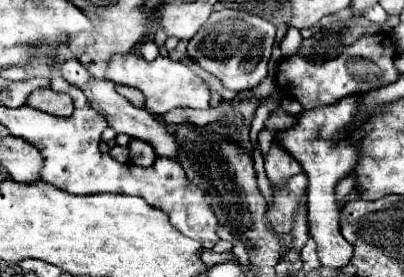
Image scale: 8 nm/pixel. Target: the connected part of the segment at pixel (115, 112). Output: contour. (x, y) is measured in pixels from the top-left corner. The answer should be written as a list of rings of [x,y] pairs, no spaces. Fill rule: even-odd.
[[[69,60],[65,66],[63,66],[63,78],[81,88],[87,98],[91,98],[91,104],[95,106],[95,110],[99,110],[99,114],[103,114],[109,122],[111,128],[115,128],[117,134],[127,134],[131,138],[137,138],[137,140],[143,140],[147,144],[153,146],[155,154],[161,156],[161,158],[169,158],[169,160],[177,160],[177,152],[179,152],[179,142],[173,134],[173,130],[169,130],[169,126],[165,126],[159,118],[155,118],[151,112],[143,110],[143,108],[135,108],[131,102],[127,102],[123,96],[119,96],[115,92],[115,84],[109,82],[109,80],[97,80],[93,78],[91,74],[87,74],[87,70],[77,62],[77,60]]]

